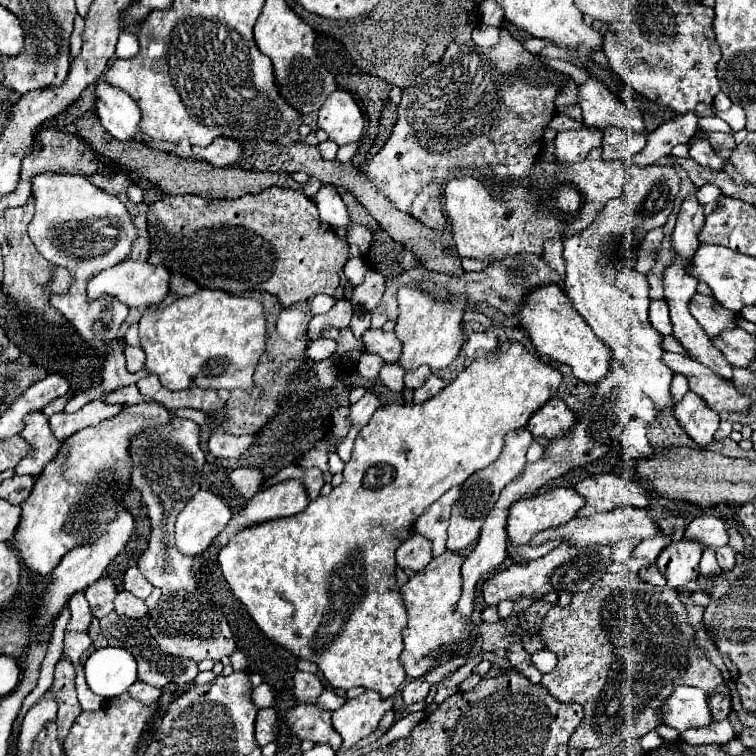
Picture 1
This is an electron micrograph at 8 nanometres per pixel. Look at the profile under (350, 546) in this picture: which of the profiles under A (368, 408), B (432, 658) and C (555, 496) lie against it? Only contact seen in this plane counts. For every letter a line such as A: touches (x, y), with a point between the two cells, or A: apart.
A: touches (371, 417)
B: touches (402, 632)
C: apart

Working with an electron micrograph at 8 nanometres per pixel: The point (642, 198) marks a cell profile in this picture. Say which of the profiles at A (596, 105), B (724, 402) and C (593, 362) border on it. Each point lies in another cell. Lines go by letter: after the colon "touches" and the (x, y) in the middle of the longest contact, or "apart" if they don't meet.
A: apart
B: touches (666, 364)
C: touches (587, 324)

